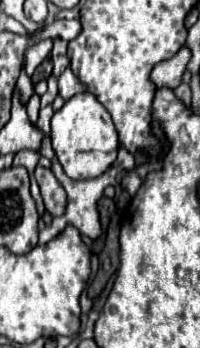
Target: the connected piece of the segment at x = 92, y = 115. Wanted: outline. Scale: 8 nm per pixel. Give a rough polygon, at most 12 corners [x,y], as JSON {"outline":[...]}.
{"outline":[[91,93],[51,119],[51,143],[71,179],[103,175],[118,133]]}

